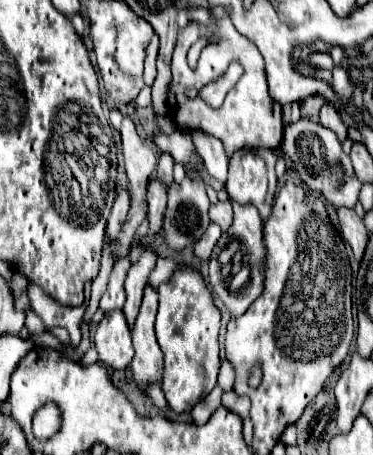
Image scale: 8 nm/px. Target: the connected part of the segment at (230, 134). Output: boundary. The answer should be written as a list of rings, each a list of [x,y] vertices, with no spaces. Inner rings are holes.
[[[222,18],[218,20],[218,28],[220,32],[224,32],[220,42],[208,42],[202,48],[200,60],[196,68],[190,68],[186,62],[186,54],[190,50],[190,46],[200,40],[202,36],[210,38],[212,36],[212,28],[204,26],[204,24],[188,24],[186,28],[180,30],[178,34],[178,44],[172,56],[172,94],[176,98],[174,102],[174,112],[172,118],[176,122],[178,128],[184,130],[204,130],[210,136],[216,136],[224,142],[226,154],[232,156],[232,152],[250,146],[250,148],[268,148],[274,150],[280,146],[282,140],[282,132],[284,132],[284,124],[282,124],[282,106],[270,98],[268,94],[268,86],[266,86],[266,74],[264,74],[264,62],[262,62],[262,54],[256,48],[256,44],[252,44],[246,36],[242,36],[234,24],[230,22],[230,18]],[[232,60],[238,60],[244,68],[242,78],[236,82],[236,86],[228,92],[224,104],[218,110],[212,110],[200,96],[196,98],[188,98],[186,90],[188,88],[196,88],[200,90],[202,86],[206,86],[208,82],[216,80],[218,76],[222,76],[228,68],[228,64]]]

